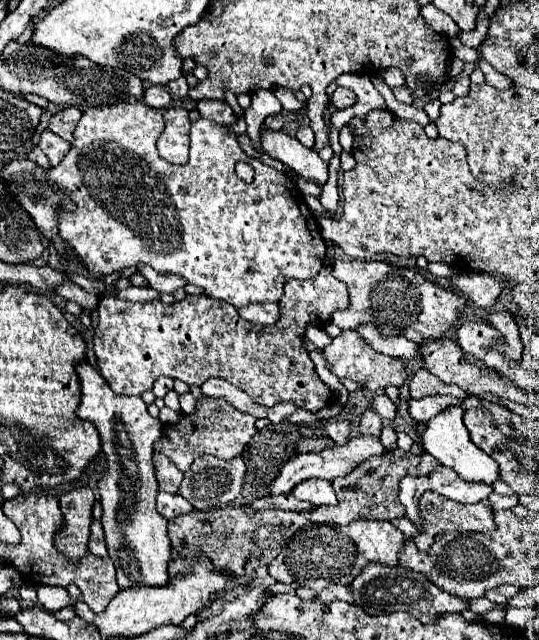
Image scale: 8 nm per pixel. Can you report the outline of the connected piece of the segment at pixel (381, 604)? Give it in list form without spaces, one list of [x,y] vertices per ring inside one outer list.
[[[372,562],[370,566],[366,566],[366,570],[362,570],[362,574],[354,578],[352,590],[356,596],[356,604],[370,616],[404,610],[418,618],[424,618],[424,616],[428,616],[428,610],[432,608],[432,622],[436,622],[442,614],[460,614],[460,612],[468,610],[468,606],[470,606],[468,604],[470,600],[454,598],[452,594],[438,590],[438,586],[434,586],[424,574],[418,574],[410,568],[386,566],[380,562],[376,562],[376,564]]]

